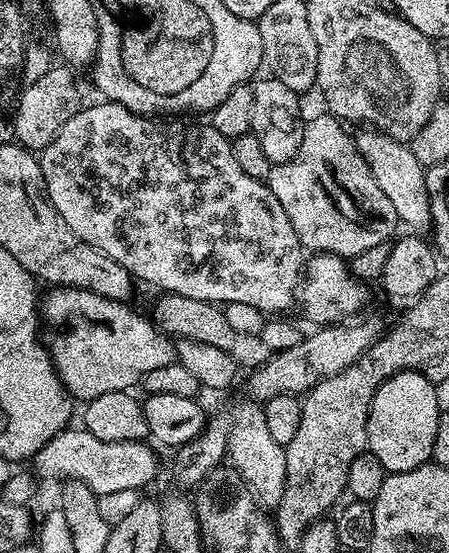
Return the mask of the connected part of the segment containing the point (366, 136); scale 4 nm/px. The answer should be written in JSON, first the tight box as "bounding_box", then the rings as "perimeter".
{"bounding_box":[354,130,431,234],"perimeter":[[[362,130],[354,136],[354,144],[360,150],[366,165],[372,170],[372,178],[376,178],[376,186],[384,190],[388,202],[396,209],[399,225],[407,224],[409,231],[414,234],[426,234],[431,231],[430,203],[426,189],[426,168],[416,158],[409,143],[396,140],[373,130]]]}

